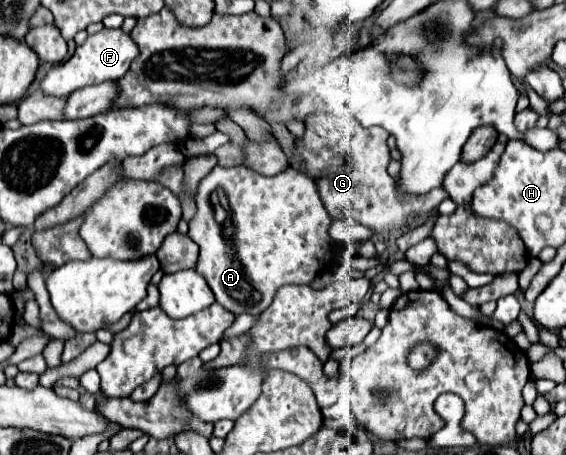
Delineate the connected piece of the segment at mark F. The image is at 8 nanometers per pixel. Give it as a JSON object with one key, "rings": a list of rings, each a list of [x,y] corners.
{"rings":[[[102,29],[94,35],[88,35],[88,39],[76,47],[76,53],[60,65],[54,65],[46,77],[42,79],[42,91],[54,97],[66,97],[76,89],[82,89],[86,85],[96,85],[102,81],[110,81],[110,79],[120,79],[126,75],[126,71],[130,69],[130,63],[140,55],[138,45],[130,39],[128,33],[124,33],[122,29]]]}

